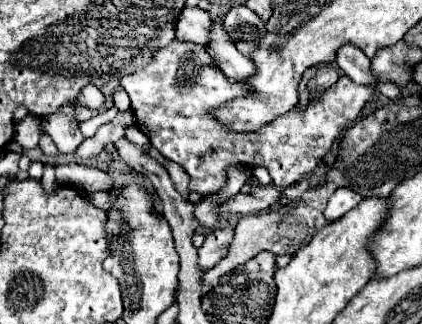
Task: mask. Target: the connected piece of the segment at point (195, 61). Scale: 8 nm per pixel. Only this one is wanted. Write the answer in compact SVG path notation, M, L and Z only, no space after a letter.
M171 41L153 53L149 65L121 77L119 83L131 97L137 127L141 127L163 157L187 171L187 189L203 197L219 193L225 187L229 167L267 167L277 189L297 183L317 167L335 137L355 123L363 105L377 89L377 85L357 85L343 75L325 95L311 99L305 111L297 111L295 107L257 133L233 133L211 117L209 109L245 95L247 89L237 81L229 81L217 69L203 45Z

